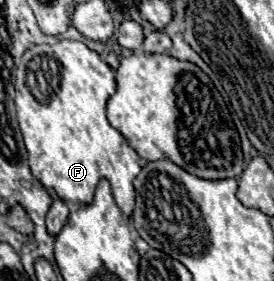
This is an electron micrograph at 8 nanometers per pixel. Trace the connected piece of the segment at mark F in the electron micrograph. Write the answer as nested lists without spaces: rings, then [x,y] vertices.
[[[56,41],[54,45],[32,45],[22,55],[22,61],[16,71],[16,111],[20,129],[26,141],[26,149],[30,155],[30,169],[40,179],[40,183],[48,189],[52,187],[56,195],[64,201],[76,203],[92,203],[94,189],[102,177],[106,177],[112,185],[114,199],[118,207],[130,215],[134,209],[134,187],[132,181],[140,173],[138,155],[130,147],[128,139],[120,131],[116,131],[106,119],[106,101],[116,91],[114,71],[110,65],[92,51],[82,41]]]

